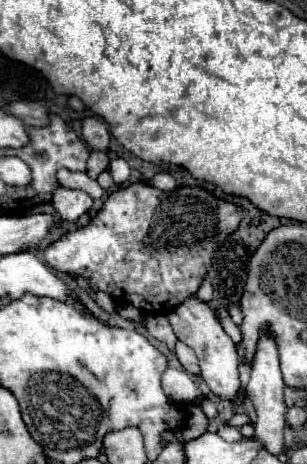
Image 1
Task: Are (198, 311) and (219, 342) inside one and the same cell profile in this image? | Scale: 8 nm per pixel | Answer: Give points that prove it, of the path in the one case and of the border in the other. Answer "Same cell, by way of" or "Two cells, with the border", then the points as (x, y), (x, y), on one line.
Same cell, by way of (216, 342)

